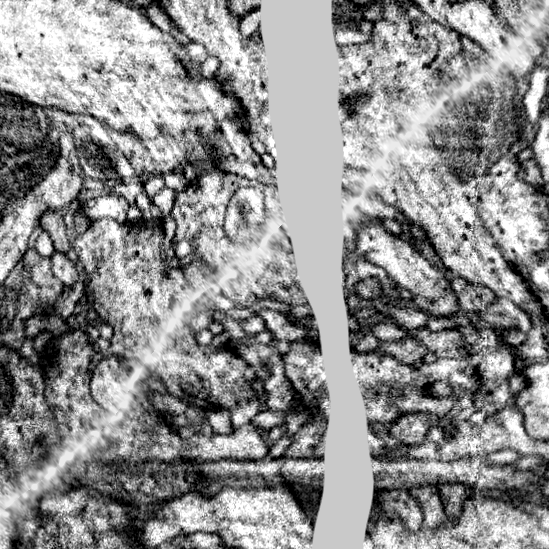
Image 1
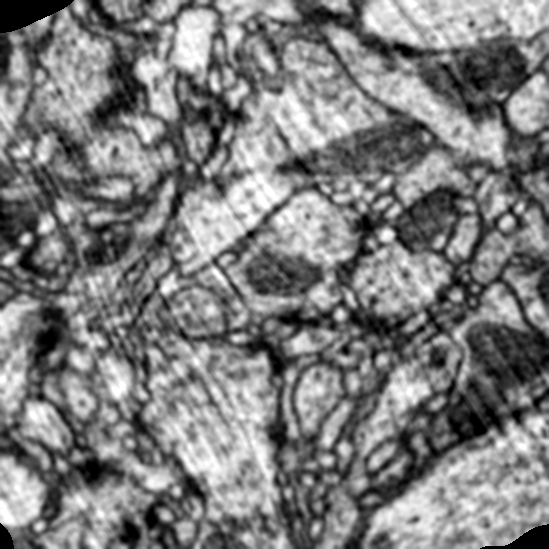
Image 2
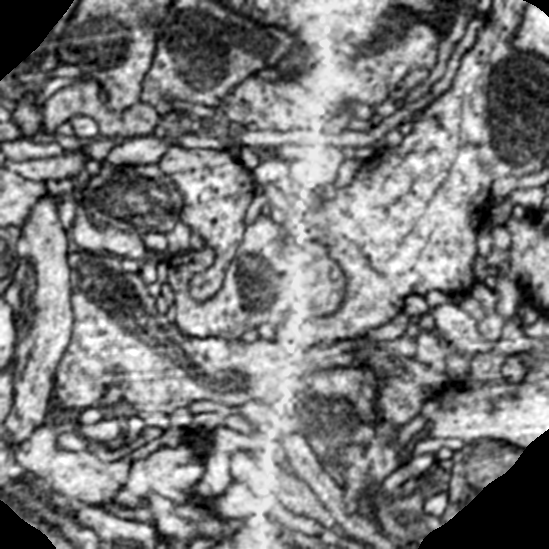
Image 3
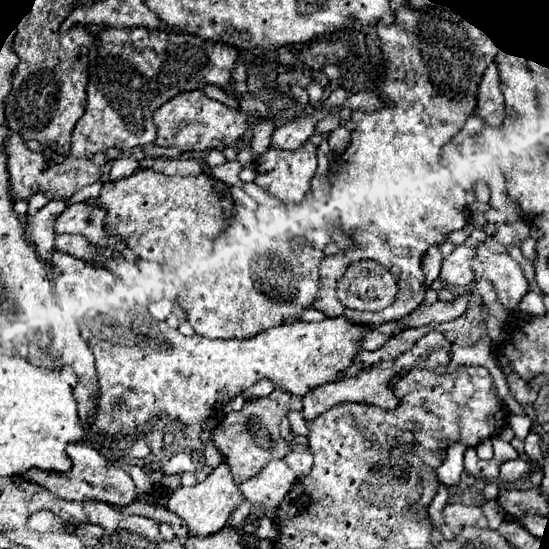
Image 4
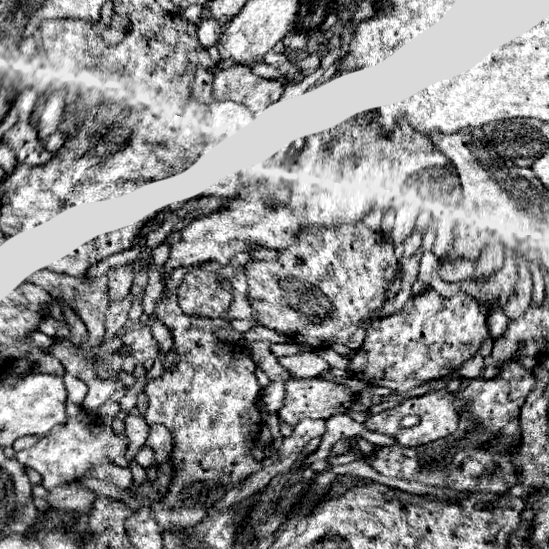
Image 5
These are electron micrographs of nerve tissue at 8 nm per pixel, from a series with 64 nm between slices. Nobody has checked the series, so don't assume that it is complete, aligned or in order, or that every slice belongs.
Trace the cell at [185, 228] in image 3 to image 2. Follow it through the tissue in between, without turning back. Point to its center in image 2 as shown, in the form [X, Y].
[385, 235]

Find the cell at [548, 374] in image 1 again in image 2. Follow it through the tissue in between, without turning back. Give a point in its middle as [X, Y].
[9, 496]

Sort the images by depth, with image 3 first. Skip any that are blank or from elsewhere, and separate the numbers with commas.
3, 2, 4, 5, 1

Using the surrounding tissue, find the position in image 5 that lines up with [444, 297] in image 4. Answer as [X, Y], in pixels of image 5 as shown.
[133, 314]

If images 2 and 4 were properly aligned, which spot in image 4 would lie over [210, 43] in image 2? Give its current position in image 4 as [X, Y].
[199, 485]

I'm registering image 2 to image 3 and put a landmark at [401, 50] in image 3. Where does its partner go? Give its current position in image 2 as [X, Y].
[350, 545]

